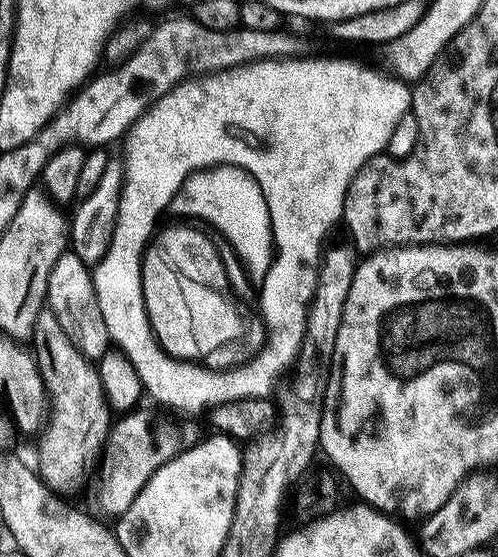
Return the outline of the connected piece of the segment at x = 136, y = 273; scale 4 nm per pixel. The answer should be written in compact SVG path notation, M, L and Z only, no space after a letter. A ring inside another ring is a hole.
M282 58L280 60L253 60L249 64L222 67L220 70L217 70L221 72L215 73L214 76L201 76L198 80L186 78L182 80L180 84L174 84L169 91L160 93L160 95L158 95L156 99L150 103L149 107L146 108L144 114L133 122L133 127L129 129L127 135L124 137L123 145L125 144L125 156L123 155L123 183L121 186L121 201L119 202L117 225L113 231L111 246L107 250L107 254L92 269L93 285L95 286L97 297L99 298L99 308L103 310L103 322L107 322L107 330L109 331L110 341L113 341L114 343L119 342L118 345L123 350L126 348L155 348L155 350L153 350L153 352L155 352L155 356L161 356L161 364L165 364L165 366L159 366L155 360L136 360L133 365L139 374L144 391L148 393L148 395L150 392L150 394L153 395L159 403L166 404L169 408L201 408L204 404L209 404L208 406L217 406L222 402L245 402L250 398L265 398L270 395L268 392L272 390L273 383L277 380L277 375L279 375L285 367L286 371L286 369L288 369L297 359L297 352L301 348L301 339L305 336L305 319L309 313L309 304L313 301L313 291L317 285L317 267L321 265L323 245L326 243L326 241L324 242L325 235L332 230L333 223L335 223L336 220L338 223L338 221L342 219L345 211L345 195L347 194L347 190L351 186L351 182L355 178L355 174L359 171L359 169L364 166L366 162L372 158L372 156L382 155L382 153L388 149L391 134L395 134L395 126L399 126L399 118L406 116L407 106L412 105L413 103L413 94L407 87L406 81L398 80L392 75L384 74L385 76L380 76L375 69L364 68L363 65L356 64L353 60L309 59L310 58ZM175 228L193 230L193 232L197 232L199 236L203 236L203 238L211 244L211 248L213 248L213 252L215 252L215 256L217 256L217 260L219 260L219 264L221 264L221 266L219 266L219 268L221 268L221 276L223 276L221 288L225 290L225 294L227 294L227 298L229 298L231 308L235 308L235 310L259 310L259 314L261 314L261 316L269 316L269 318L267 318L269 322L277 322L277 332L275 332L273 344L269 344L269 348L239 348L239 350L231 348L231 354L233 354L231 358L223 358L223 350L225 350L225 348L197 348L197 334L195 334L195 326L191 326L191 314L189 314L187 304L185 304L185 300L183 300L183 296L181 296L181 290L179 290L177 278L169 272L169 264L165 264L167 260L161 260L161 256L167 256L167 248L165 248L165 246L159 246L159 240L161 240L161 236L163 236L163 234L167 234L169 230L175 230ZM169 348L197 348L197 352L195 352L195 354L175 354L175 352L171 352Z

